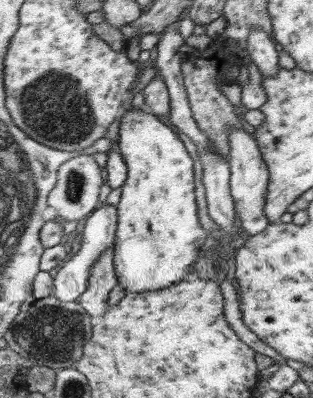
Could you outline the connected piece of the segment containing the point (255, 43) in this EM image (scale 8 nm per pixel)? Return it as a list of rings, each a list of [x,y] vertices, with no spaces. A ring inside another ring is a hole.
[[[253,29],[248,36],[247,46],[246,50],[261,69],[262,76],[278,77],[276,74],[281,68],[279,51],[277,51],[277,44],[269,38],[269,33],[261,29]]]

